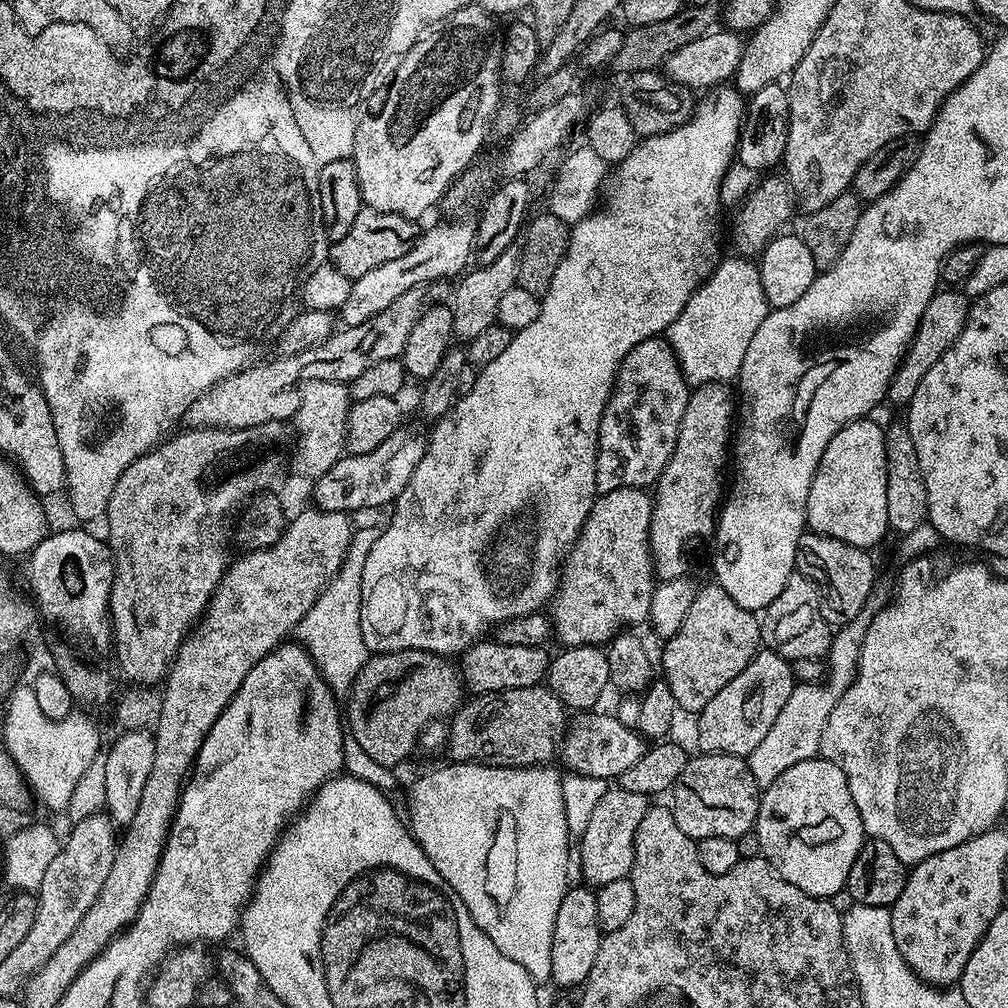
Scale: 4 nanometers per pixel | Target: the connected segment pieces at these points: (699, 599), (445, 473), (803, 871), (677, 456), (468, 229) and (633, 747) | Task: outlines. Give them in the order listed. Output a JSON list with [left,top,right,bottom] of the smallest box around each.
[[658,582,761,714],[360,86,746,658],[754,758,866,898],[648,383,734,580],[342,220,477,326],[562,711,646,782]]

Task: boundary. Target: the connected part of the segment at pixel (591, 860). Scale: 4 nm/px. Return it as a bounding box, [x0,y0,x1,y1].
[578,786,650,889]

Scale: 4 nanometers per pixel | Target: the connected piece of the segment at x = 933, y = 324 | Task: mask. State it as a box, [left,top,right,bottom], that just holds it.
[887,291,970,406]

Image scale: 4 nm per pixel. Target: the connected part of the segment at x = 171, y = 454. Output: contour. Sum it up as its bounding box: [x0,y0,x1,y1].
[106,420,290,681]

